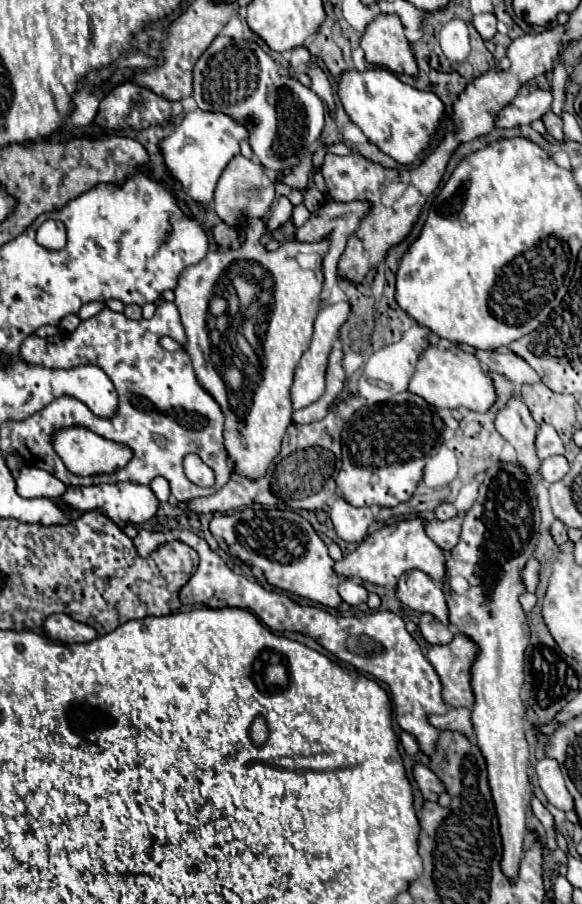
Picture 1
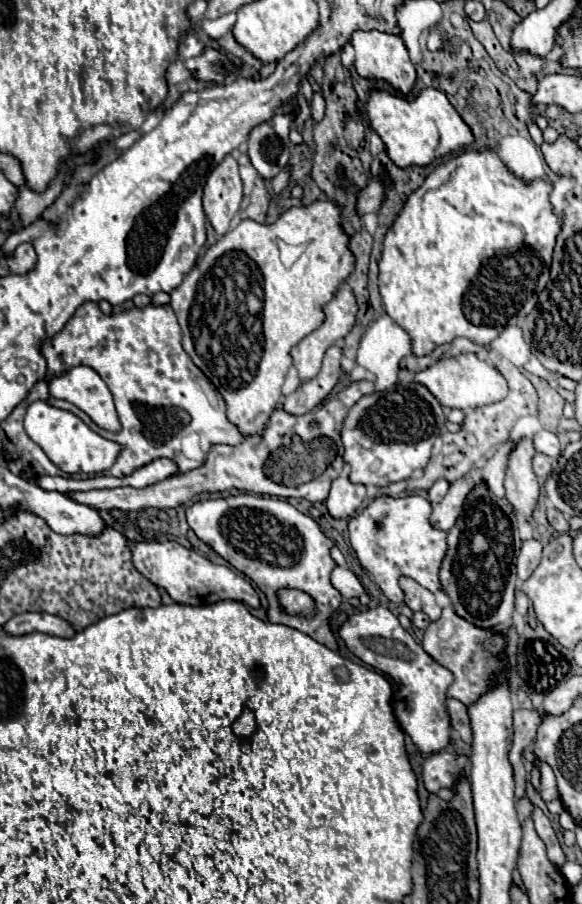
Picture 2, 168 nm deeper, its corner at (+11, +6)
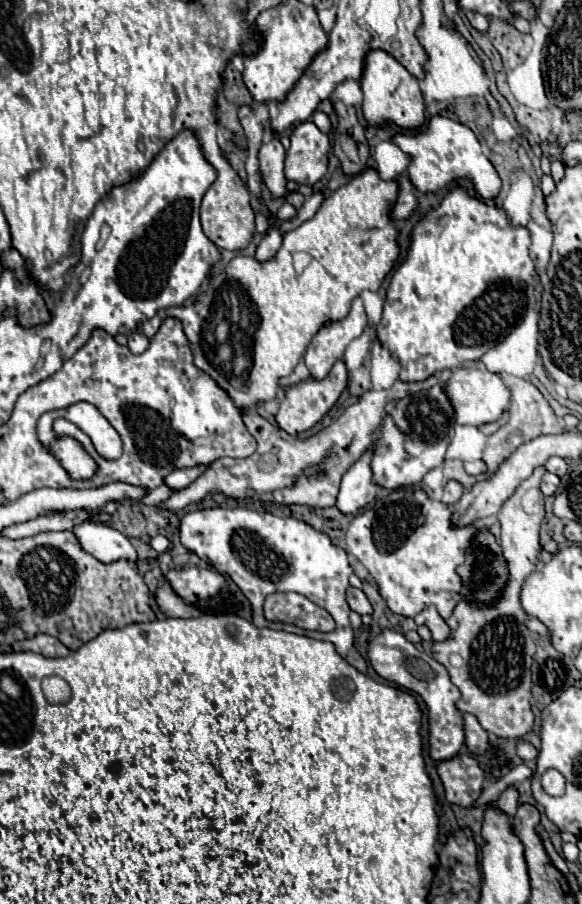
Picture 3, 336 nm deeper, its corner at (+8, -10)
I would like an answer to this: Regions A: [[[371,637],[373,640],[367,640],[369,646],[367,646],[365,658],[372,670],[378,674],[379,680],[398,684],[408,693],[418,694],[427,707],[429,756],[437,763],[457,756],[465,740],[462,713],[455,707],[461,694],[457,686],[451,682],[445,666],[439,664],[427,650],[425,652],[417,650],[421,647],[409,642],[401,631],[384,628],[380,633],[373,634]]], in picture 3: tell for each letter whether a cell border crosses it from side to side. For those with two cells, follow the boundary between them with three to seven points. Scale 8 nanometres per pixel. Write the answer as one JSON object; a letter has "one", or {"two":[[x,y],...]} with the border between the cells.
{"A":"one"}

